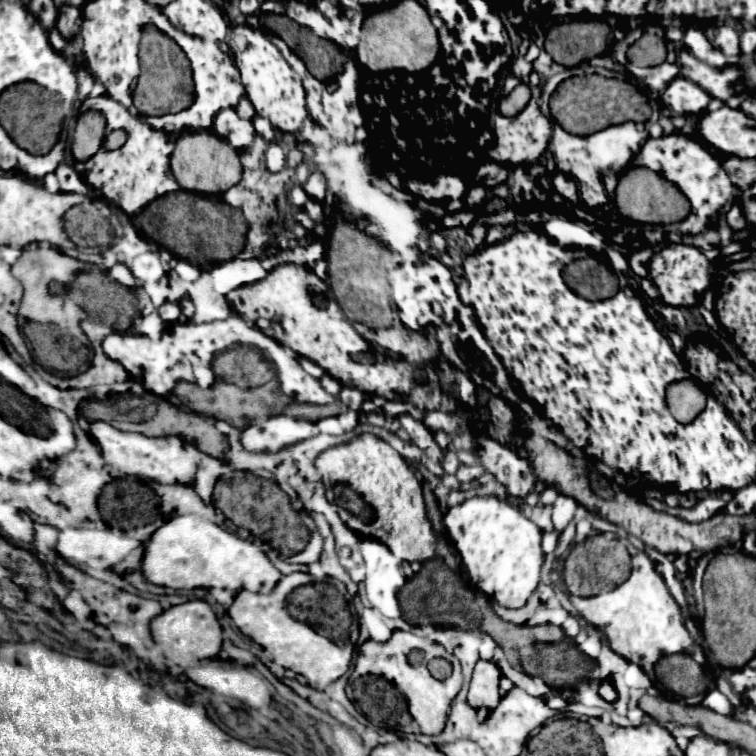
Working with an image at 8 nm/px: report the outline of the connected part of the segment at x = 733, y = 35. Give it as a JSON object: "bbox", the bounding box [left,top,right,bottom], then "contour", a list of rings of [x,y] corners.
{"bbox":[710,26,740,56],"contour":[[[718,26],[718,28],[714,28],[714,34],[712,34],[710,40],[726,56],[738,56],[740,54],[740,36],[730,26]]]}

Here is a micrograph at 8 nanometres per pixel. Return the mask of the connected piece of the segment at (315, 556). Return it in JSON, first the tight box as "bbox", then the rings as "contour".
{"bbox":[304,534,324,564],"contour":[[[312,534],[306,550],[304,550],[304,564],[314,564],[320,560],[320,554],[322,554],[322,546],[324,546],[324,540],[320,534]]]}

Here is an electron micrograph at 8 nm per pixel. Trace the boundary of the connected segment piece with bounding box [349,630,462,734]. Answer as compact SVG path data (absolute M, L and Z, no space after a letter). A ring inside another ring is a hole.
M396 630L388 642L368 640L368 642L364 642L360 646L360 652L358 652L358 658L355 660L349 682L353 682L355 679L364 676L364 674L384 676L408 700L408 710L412 714L411 729L413 731L411 733L438 734L438 732L442 732L442 728L446 724L446 714L448 714L450 702L456 698L456 694L462 688L462 668L460 668L460 662L450 652L446 652L446 648L442 644L432 642L428 638L420 638L420 636L412 634L412 632L402 632L402 630ZM414 650L422 652L424 660L420 664L410 664L410 660L408 660L410 652L414 652ZM436 656L446 658L446 660L452 662L454 672L452 672L450 678L436 680L428 672L426 662L432 660L432 658L436 658Z

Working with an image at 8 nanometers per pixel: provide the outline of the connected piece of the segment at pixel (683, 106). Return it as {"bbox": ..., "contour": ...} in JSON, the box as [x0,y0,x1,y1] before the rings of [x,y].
{"bbox":[662,76,710,114],"contour":[[[678,76],[668,84],[662,94],[662,100],[676,114],[696,114],[706,110],[710,94],[704,88],[698,88],[698,84]]]}

